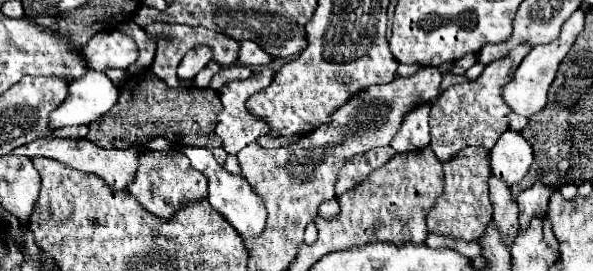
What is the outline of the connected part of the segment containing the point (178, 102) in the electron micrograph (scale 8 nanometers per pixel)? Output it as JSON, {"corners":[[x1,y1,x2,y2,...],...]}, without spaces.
{"corners":[[153,71,129,77,129,81,125,81,119,89,121,101,105,117,101,117,101,121,89,125,89,141,101,145,103,149,111,149,113,137,121,137,121,141,135,145,145,145,151,137,165,137,173,145,207,147,221,165,225,163,227,153,221,139,215,135,217,113,223,109,217,91,199,87,169,87]]}

